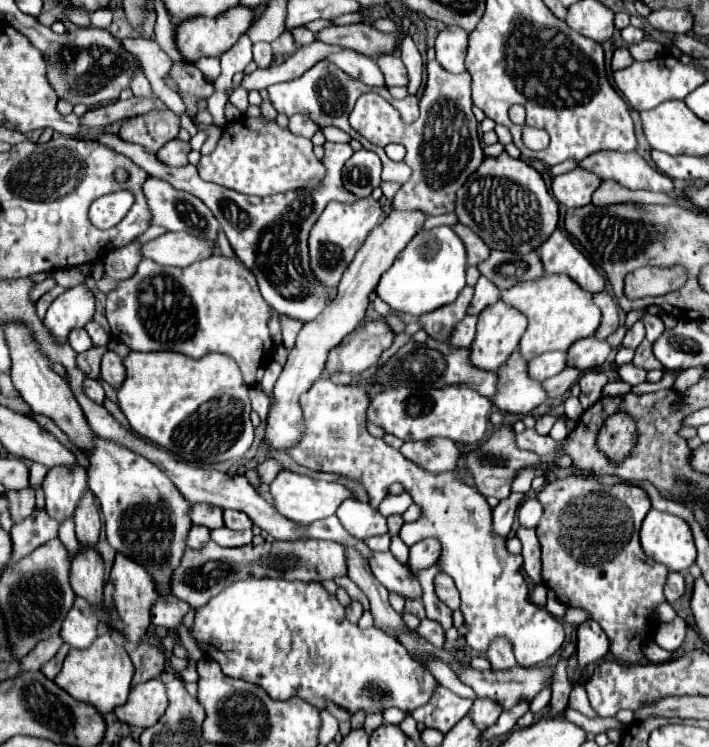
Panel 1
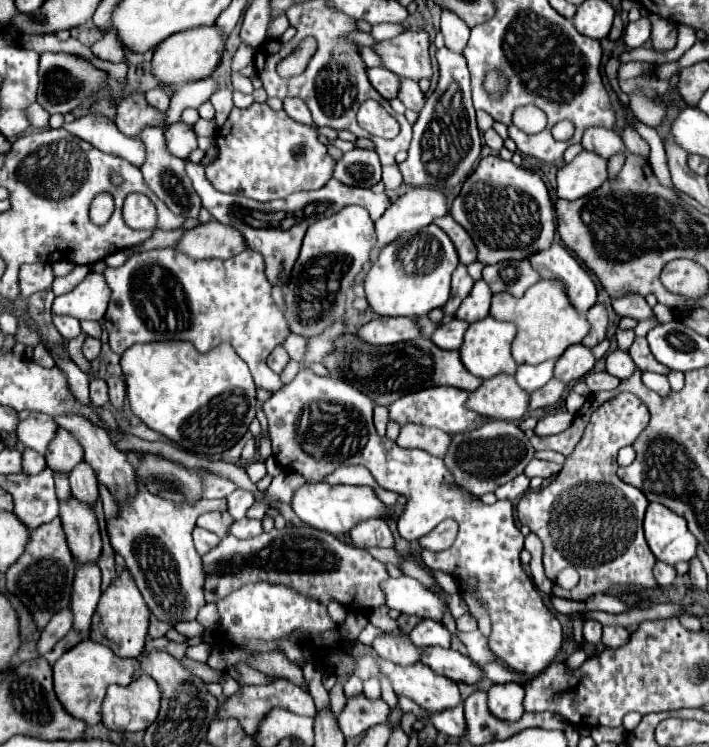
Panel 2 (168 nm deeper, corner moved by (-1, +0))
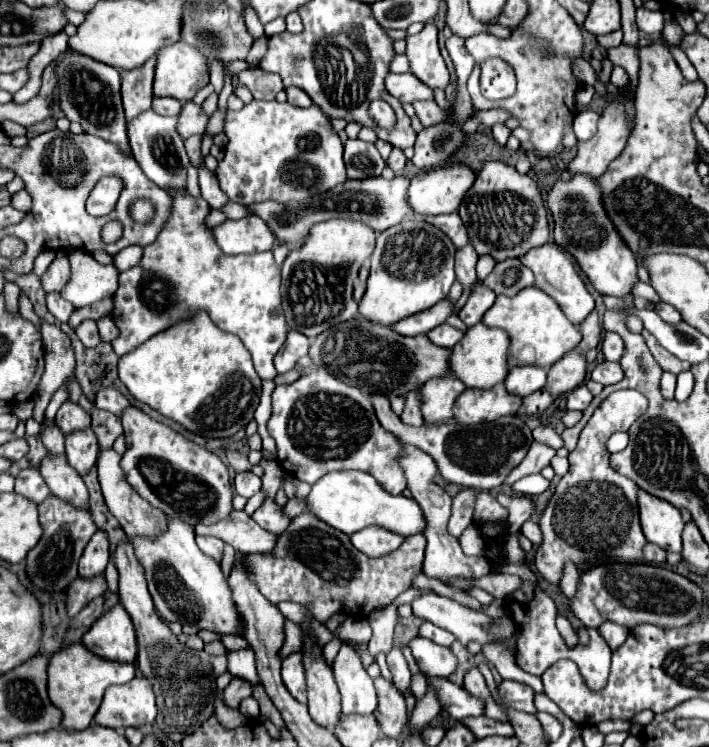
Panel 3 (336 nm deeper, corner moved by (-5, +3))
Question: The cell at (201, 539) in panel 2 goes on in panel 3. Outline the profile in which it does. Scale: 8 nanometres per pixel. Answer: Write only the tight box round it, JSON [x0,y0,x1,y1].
[196,536,224,562]

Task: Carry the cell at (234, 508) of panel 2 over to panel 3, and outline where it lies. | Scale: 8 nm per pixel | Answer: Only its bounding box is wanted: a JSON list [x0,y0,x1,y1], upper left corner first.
[234,472,260,498]

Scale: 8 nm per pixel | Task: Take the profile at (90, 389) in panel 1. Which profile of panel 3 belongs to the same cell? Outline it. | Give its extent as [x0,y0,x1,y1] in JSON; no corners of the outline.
[96,388,132,416]

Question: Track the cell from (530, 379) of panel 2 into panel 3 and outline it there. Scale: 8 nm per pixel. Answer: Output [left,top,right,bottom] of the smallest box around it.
[504,366,546,396]

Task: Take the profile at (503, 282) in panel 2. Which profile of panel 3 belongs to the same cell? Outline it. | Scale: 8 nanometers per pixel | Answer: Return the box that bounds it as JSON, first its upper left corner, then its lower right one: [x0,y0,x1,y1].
[482,258,534,296]

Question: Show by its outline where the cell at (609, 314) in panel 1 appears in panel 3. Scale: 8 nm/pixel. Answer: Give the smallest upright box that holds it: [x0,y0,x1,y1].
[576,312,602,354]

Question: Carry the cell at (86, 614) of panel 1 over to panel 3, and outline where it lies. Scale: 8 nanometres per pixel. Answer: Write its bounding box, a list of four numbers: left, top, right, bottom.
[78,532,110,578]

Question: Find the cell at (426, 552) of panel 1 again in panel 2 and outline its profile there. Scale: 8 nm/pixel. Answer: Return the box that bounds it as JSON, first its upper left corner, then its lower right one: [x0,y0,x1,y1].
[418,519,458,551]

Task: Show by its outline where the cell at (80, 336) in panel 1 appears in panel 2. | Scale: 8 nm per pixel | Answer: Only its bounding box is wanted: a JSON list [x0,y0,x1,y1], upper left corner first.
[54,317,82,341]

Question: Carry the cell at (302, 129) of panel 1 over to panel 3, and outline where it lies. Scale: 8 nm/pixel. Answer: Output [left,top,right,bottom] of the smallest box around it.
[286,86,312,108]

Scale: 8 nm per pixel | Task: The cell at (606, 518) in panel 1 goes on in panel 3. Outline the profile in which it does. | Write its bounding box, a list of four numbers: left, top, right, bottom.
[536,390,648,584]

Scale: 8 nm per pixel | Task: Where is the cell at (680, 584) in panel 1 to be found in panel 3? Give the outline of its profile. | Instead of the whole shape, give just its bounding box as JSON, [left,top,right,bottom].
[644,542,666,564]

